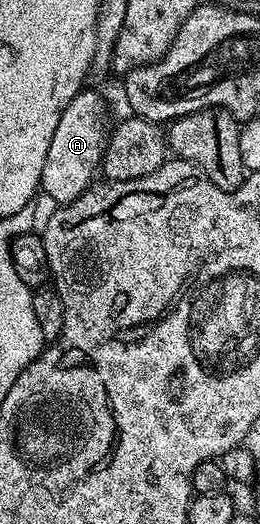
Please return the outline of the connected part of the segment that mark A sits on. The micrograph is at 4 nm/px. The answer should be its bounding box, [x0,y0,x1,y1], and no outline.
[40,88,109,205]

